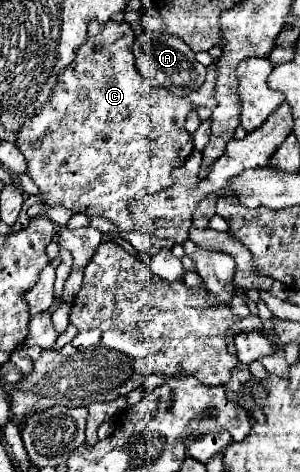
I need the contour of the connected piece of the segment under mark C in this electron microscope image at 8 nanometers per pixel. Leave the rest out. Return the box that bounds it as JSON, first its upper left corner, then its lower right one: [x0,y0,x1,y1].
[16,22,194,230]

